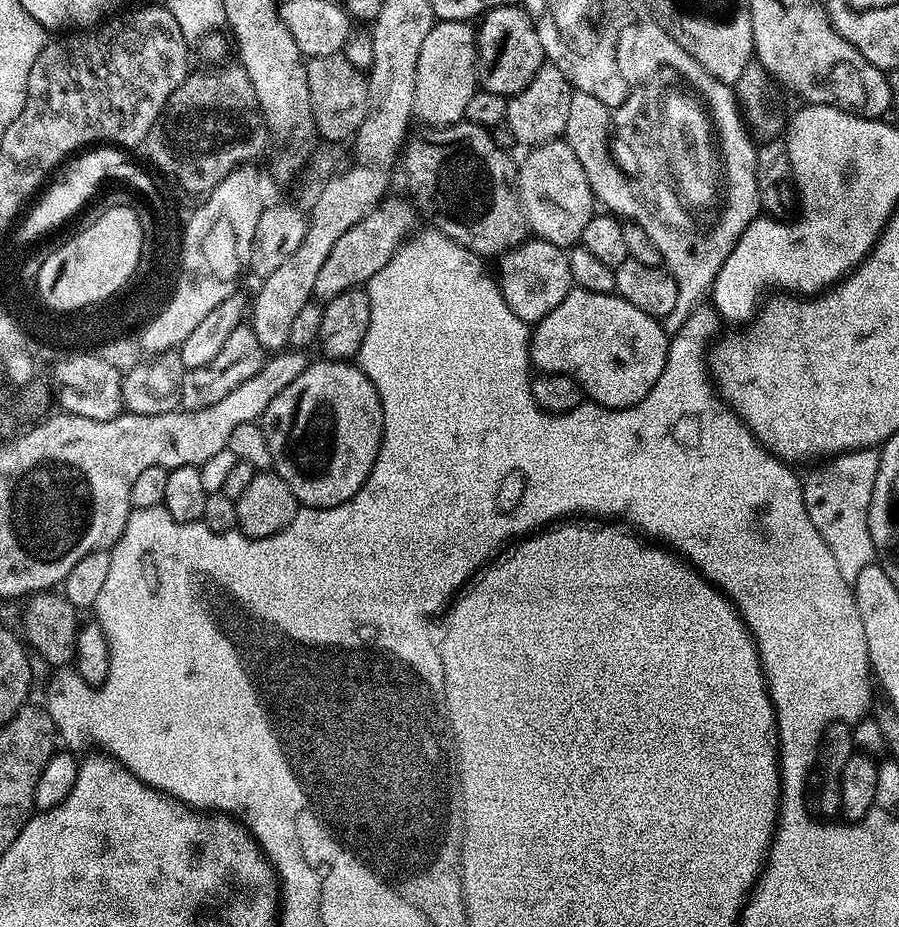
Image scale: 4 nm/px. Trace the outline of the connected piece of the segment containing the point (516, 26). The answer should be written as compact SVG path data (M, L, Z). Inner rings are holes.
M501 3L479 17L476 34L476 83L483 91L502 94L505 98L517 96L534 78L546 57L534 22L523 7L511 8Z

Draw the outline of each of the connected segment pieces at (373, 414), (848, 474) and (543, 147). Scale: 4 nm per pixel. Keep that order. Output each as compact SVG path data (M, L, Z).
M320 358L317 364L316 361L309 363L308 368L302 370L302 374L298 374L298 378L294 378L294 382L290 382L290 386L286 386L286 390L282 390L282 394L278 394L278 398L274 398L274 402L270 402L270 406L266 406L266 410L258 423L266 434L266 446L270 446L272 468L276 475L282 478L282 482L286 482L286 486L290 486L297 505L305 508L329 508L354 498L354 494L358 494L358 490L366 482L366 478L378 458L378 450L382 442L382 430L384 429L382 402L378 398L378 390L374 390L374 386L370 382L370 378L366 378L364 371L355 363L327 358Z
M854 448L850 452L839 453L832 462L829 472L816 472L809 480L803 481L806 514L810 514L814 530L822 534L822 542L830 546L830 554L834 554L834 562L838 562L842 578L855 585L858 574L876 560L868 515L874 482L878 478L880 453L876 448Z
M564 138L537 144L529 152L532 153L524 161L519 161L516 178L525 221L539 239L565 250L571 249L580 244L586 222L598 212L598 201L586 178L586 170L582 170L578 154L574 154L572 144Z

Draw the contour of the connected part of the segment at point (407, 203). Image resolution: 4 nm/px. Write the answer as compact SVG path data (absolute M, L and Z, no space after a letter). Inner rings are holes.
M391 196L381 200L376 208L370 210L360 222L356 222L331 247L330 255L320 267L318 279L314 282L314 293L321 301L327 302L342 294L342 290L367 285L368 280L374 278L374 274L378 274L378 270L382 270L382 266L386 266L386 262L390 262L390 258L399 251L401 245L413 235L412 227L416 224L416 218L418 219L413 201Z

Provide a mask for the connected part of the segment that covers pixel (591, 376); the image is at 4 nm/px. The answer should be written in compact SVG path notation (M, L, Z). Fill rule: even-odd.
M573 286L566 294L566 298L562 298L562 302L558 302L558 306L554 306L554 310L550 310L550 314L546 314L546 318L542 318L539 324L535 325L530 336L530 360L541 373L565 372L568 376L573 376L580 383L580 387L584 389L585 397L591 403L600 404L603 408L629 408L630 405L637 404L642 398L646 398L646 394L654 386L654 382L658 382L658 378L666 366L669 339L669 333L664 331L663 323L657 317L638 310L638 306L626 302L620 296L611 292L594 294L590 290L582 290Z

